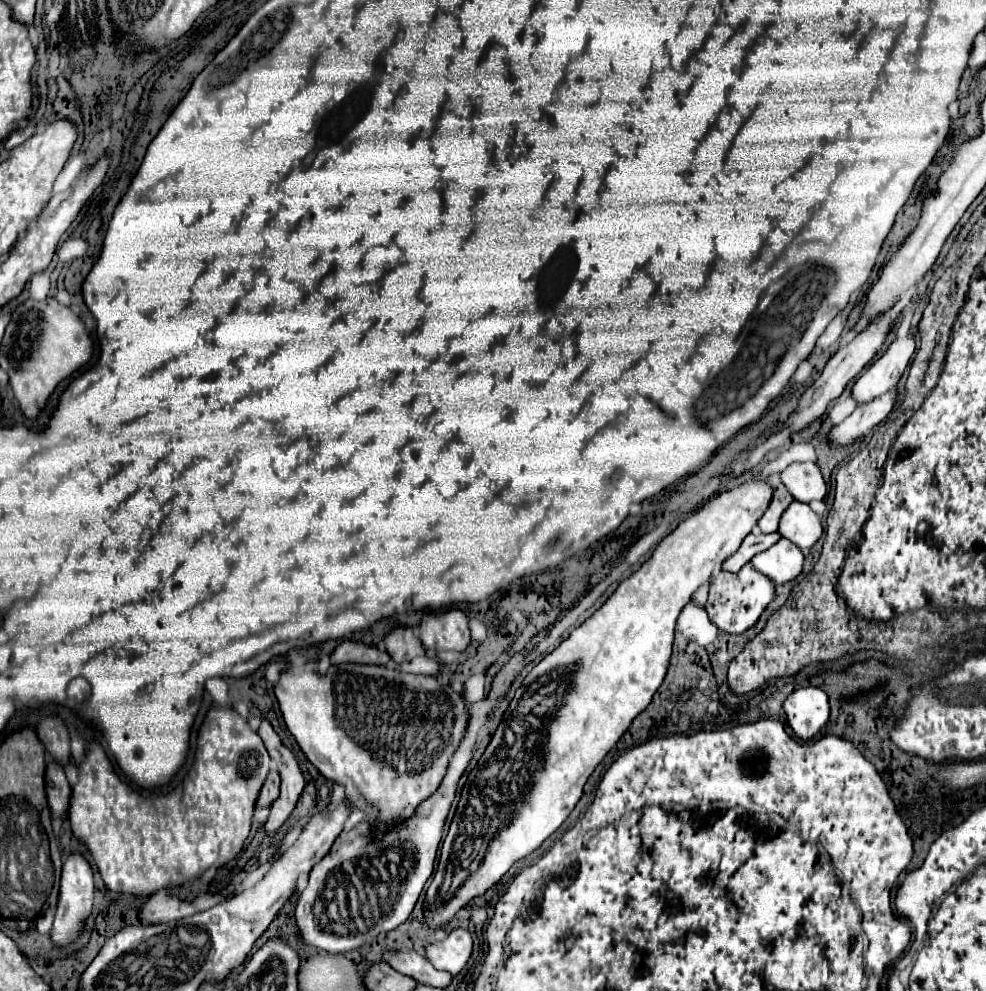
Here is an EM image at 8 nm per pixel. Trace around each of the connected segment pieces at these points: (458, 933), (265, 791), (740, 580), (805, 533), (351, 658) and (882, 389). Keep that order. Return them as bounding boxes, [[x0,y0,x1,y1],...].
[[425,927,473,975],[257,769,279,809],[705,565,775,633],[777,501,823,549],[331,641,389,665],[851,335,915,405]]

